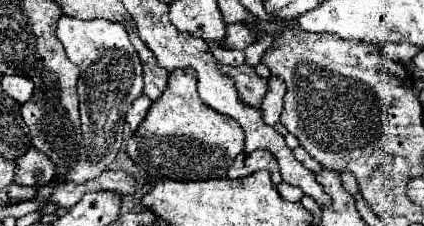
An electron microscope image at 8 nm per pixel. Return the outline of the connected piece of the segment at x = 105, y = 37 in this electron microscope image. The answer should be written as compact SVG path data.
M60 16L58 40L64 44L68 58L80 68L78 96L82 118L82 150L80 160L68 172L66 180L84 182L100 176L106 166L116 158L122 148L124 116L138 96L142 96L142 64L128 40L124 24L110 20L76 20L72 16Z

